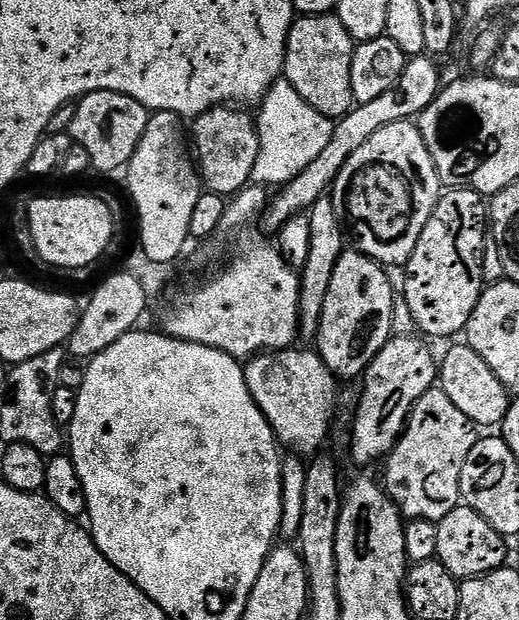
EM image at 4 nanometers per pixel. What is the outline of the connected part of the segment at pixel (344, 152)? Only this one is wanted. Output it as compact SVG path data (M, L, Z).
M413 57L406 62L405 76L399 80L387 93L375 97L375 101L358 103L353 110L348 111L343 118L336 120L334 132L331 141L327 144L327 149L316 157L307 169L303 170L301 175L295 177L290 183L282 186L280 190L270 198L267 204L267 210L264 212L263 220L269 227L280 229L293 215L299 215L308 212L315 201L326 198L327 192L332 188L333 182L339 177L343 165L359 149L359 145L371 141L379 129L383 129L392 123L403 123L416 120L435 101L438 91L443 86L441 71L432 63L434 61L429 57Z

